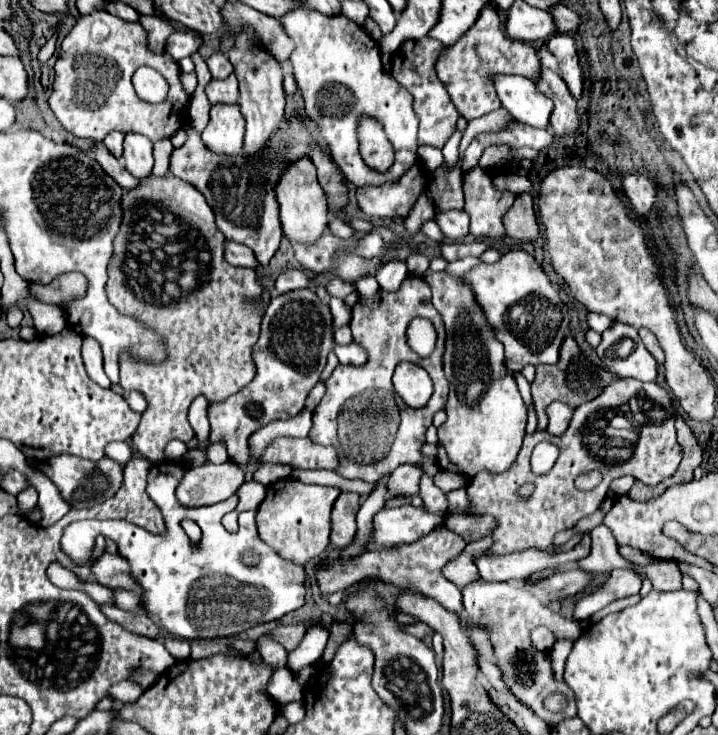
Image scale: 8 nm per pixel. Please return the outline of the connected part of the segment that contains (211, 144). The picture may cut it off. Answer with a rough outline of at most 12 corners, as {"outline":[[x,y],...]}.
{"outline":[[214,104],[202,142],[218,154],[240,154],[240,104]]}

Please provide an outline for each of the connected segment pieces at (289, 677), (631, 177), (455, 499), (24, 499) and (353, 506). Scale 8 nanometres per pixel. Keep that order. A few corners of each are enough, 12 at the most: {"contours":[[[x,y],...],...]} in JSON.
{"contours":[[[288,668],[268,680],[268,694],[278,704],[302,700],[304,690]],[[628,174],[622,190],[636,216],[646,214],[658,194],[654,178]],[[464,488],[448,492],[450,514],[464,514],[468,498]],[[34,486],[18,494],[22,512],[28,512],[38,502]],[[340,492],[332,508],[330,542],[344,548],[356,532],[360,496]]]}

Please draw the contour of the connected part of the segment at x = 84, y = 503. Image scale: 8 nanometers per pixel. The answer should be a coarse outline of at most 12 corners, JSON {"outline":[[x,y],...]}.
{"outline":[[72,454],[44,460],[40,470],[72,508],[112,498],[122,466]]}

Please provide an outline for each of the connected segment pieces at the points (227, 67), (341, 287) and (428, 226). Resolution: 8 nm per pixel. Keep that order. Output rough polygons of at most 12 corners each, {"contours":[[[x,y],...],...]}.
{"contours":[[[220,52],[206,58],[212,78],[232,72],[230,60]],[[338,279],[326,289],[330,296],[344,299],[354,285]],[[434,220],[423,224],[421,231],[435,242],[443,235]]]}

